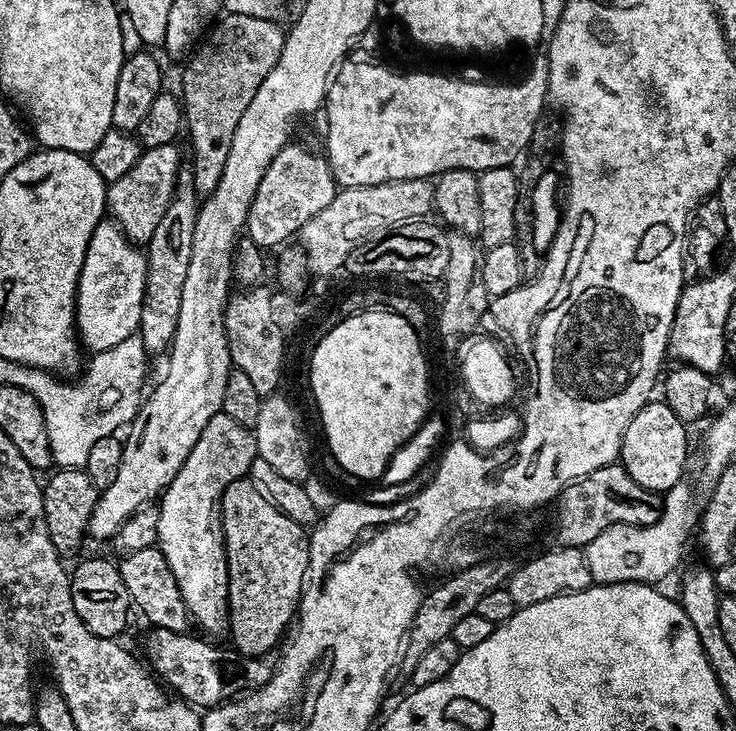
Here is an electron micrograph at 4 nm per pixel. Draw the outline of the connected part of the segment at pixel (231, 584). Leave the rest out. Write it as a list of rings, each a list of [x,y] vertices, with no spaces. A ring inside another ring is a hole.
[[[251,479],[235,480],[228,489],[224,492],[224,499],[220,502],[220,515],[224,525],[224,549],[228,555],[228,632],[232,636],[231,643],[234,645],[237,652],[246,654],[247,656],[261,657],[273,651],[272,647],[276,643],[281,643],[280,635],[284,632],[284,627],[288,623],[293,623],[294,617],[298,612],[300,603],[300,593],[304,590],[304,582],[308,578],[308,541],[309,533],[306,531],[305,525],[294,522],[292,519],[281,512],[255,484]]]

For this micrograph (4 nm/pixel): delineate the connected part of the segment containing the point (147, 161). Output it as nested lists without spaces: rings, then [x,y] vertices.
[[[176,144],[144,148],[138,162],[122,178],[111,181],[106,188],[106,212],[119,226],[126,239],[137,246],[146,246],[176,195],[176,179],[182,167]]]

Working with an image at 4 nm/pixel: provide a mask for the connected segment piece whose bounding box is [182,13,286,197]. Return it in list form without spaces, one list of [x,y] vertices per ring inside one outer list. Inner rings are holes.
[[[246,14],[221,15],[183,65],[185,68],[182,103],[186,136],[192,139],[190,167],[194,186],[201,197],[209,196],[218,186],[218,180],[222,178],[222,170],[226,170],[226,158],[230,154],[230,144],[234,142],[234,130],[238,130],[238,121],[242,119],[246,106],[250,106],[254,94],[258,94],[258,86],[262,86],[262,81],[270,74],[270,70],[274,70],[282,54],[286,32],[285,29],[280,29],[280,26],[277,21],[247,17]]]

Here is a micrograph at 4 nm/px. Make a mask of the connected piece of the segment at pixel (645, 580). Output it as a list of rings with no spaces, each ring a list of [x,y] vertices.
[[[673,490],[667,493],[664,501],[664,513],[650,526],[630,526],[615,524],[594,542],[585,544],[582,551],[586,558],[586,566],[590,566],[590,574],[597,584],[635,584],[659,585],[676,567],[681,567],[680,559],[684,556],[684,543],[688,535],[693,535],[698,516],[692,513],[692,496],[688,492]]]

